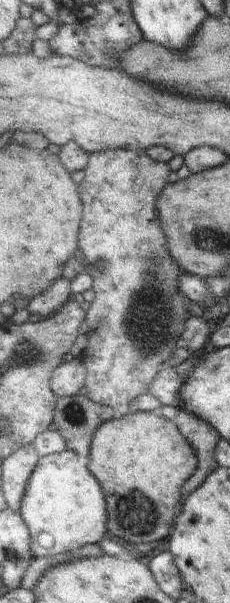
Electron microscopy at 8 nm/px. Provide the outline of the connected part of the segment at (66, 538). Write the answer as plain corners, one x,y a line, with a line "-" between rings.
72,450
41,456
24,491
20,515
31,532
35,557
50,557
78,552
85,545
96,545
109,536
106,497
102,484
86,465
82,465

